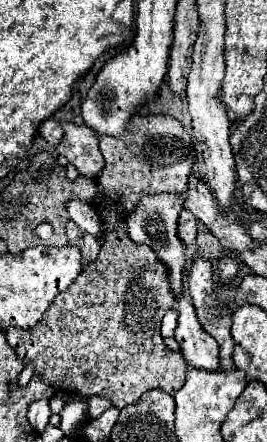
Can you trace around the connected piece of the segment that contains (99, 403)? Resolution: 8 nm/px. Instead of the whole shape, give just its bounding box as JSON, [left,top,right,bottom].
[88,397,112,419]

